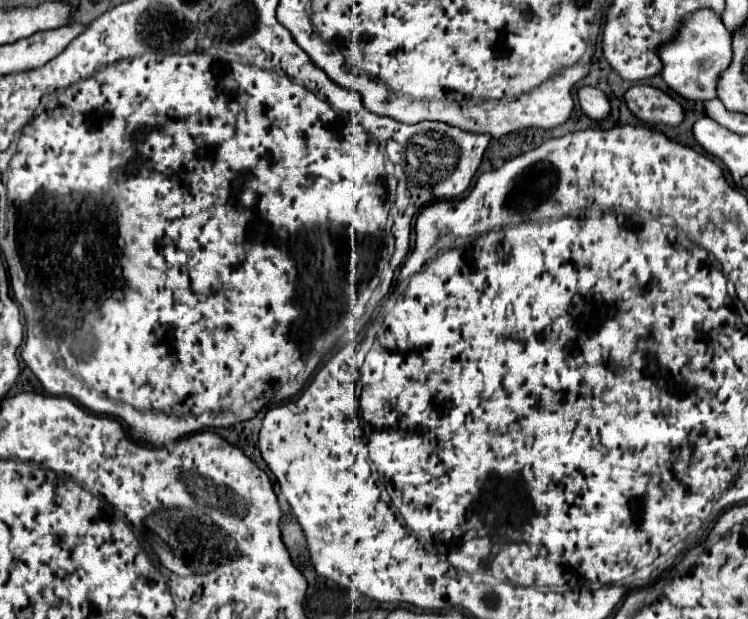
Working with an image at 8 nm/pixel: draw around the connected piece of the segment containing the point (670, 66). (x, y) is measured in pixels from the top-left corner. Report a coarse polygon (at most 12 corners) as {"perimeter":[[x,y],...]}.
{"perimeter":[[713,10],[659,50],[663,80],[687,100],[717,98],[731,32]]}

